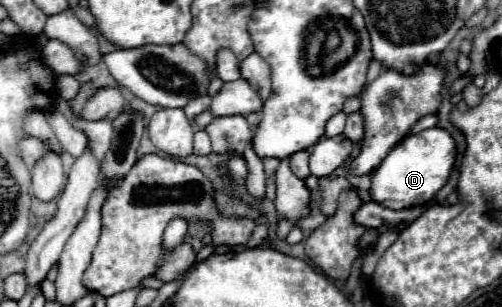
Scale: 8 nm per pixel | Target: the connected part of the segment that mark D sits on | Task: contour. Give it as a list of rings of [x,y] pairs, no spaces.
[[[442,127],[424,129],[416,135],[406,137],[386,155],[382,165],[372,173],[372,201],[378,201],[380,205],[386,205],[390,209],[404,209],[406,205],[420,205],[432,201],[434,195],[450,179],[456,153],[458,145],[454,137]]]

